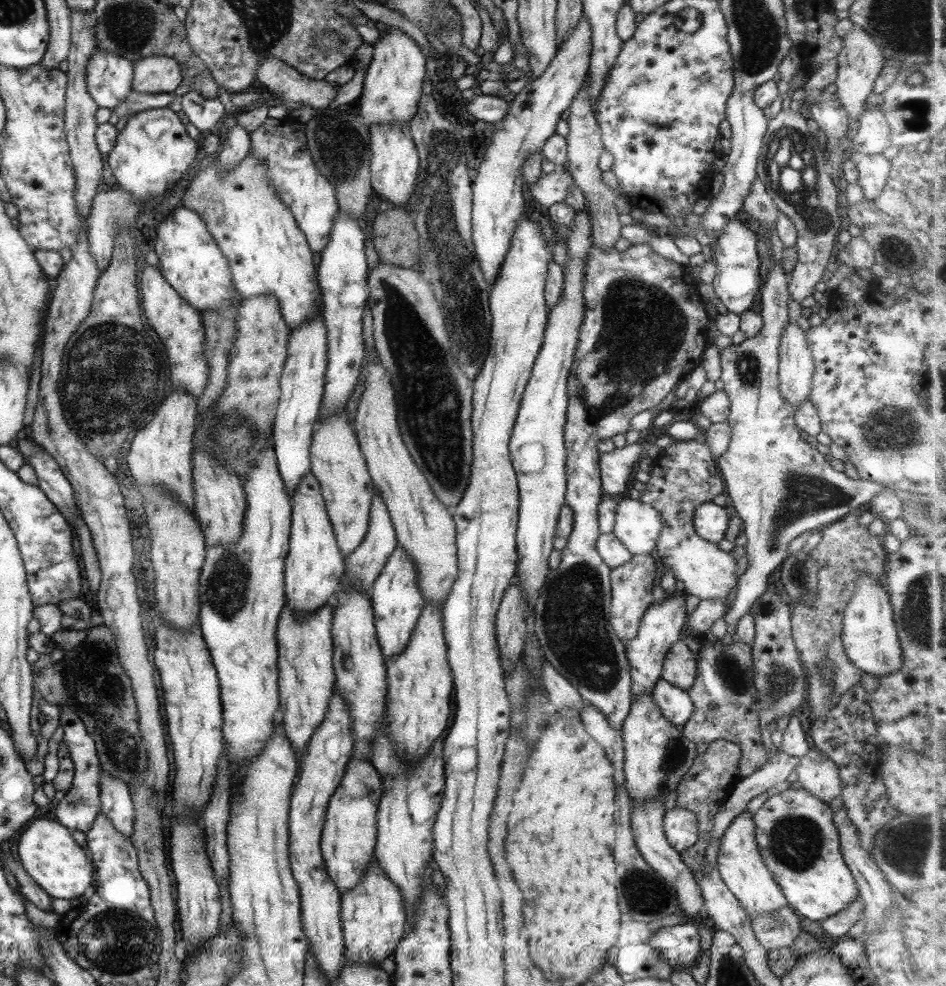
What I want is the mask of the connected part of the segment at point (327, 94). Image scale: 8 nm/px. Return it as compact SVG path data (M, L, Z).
M270 57L258 65L257 80L268 91L288 102L302 102L312 108L323 109L336 98L341 85L325 78L314 80L300 74L281 59Z

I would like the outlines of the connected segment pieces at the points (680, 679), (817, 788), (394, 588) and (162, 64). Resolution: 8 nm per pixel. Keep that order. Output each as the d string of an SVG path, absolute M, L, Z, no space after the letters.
M683 640L673 644L666 654L661 678L666 682L688 691L693 686L697 675L697 654Z
M816 748L800 759L800 765L796 767L795 773L802 784L802 789L826 805L830 806L834 798L841 796L838 767Z
M397 546L387 559L385 567L371 586L370 598L374 615L378 644L386 661L398 656L410 642L411 634L417 625L425 602L417 583L417 570L405 550Z
M152 54L134 65L133 90L146 94L174 93L182 82L178 62L167 55Z

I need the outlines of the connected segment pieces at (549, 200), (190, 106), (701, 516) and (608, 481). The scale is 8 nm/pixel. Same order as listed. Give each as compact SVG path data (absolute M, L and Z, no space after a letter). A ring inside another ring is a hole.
M557 165L556 170L550 174L542 173L538 177L537 183L528 185L532 198L538 204L549 208L565 199L569 188L574 185L574 180L564 165Z
M188 91L182 95L182 110L189 121L200 131L218 128L218 120L224 116L224 105L217 98L204 98L197 91Z
M713 502L697 506L693 514L693 527L696 534L714 545L723 539L729 521L725 507Z
M633 443L615 448L612 452L601 452L599 467L601 487L605 496L617 499L628 493L628 482L634 466L645 456L642 444Z

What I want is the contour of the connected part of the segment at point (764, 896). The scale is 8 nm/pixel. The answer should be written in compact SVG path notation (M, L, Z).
M750 811L741 813L734 818L734 821L730 823L726 832L721 836L720 846L716 864L721 880L738 899L738 902L741 902L740 906L749 917L757 914L768 914L787 906L784 893L780 891L779 885L774 881L760 856L755 837L754 818Z

